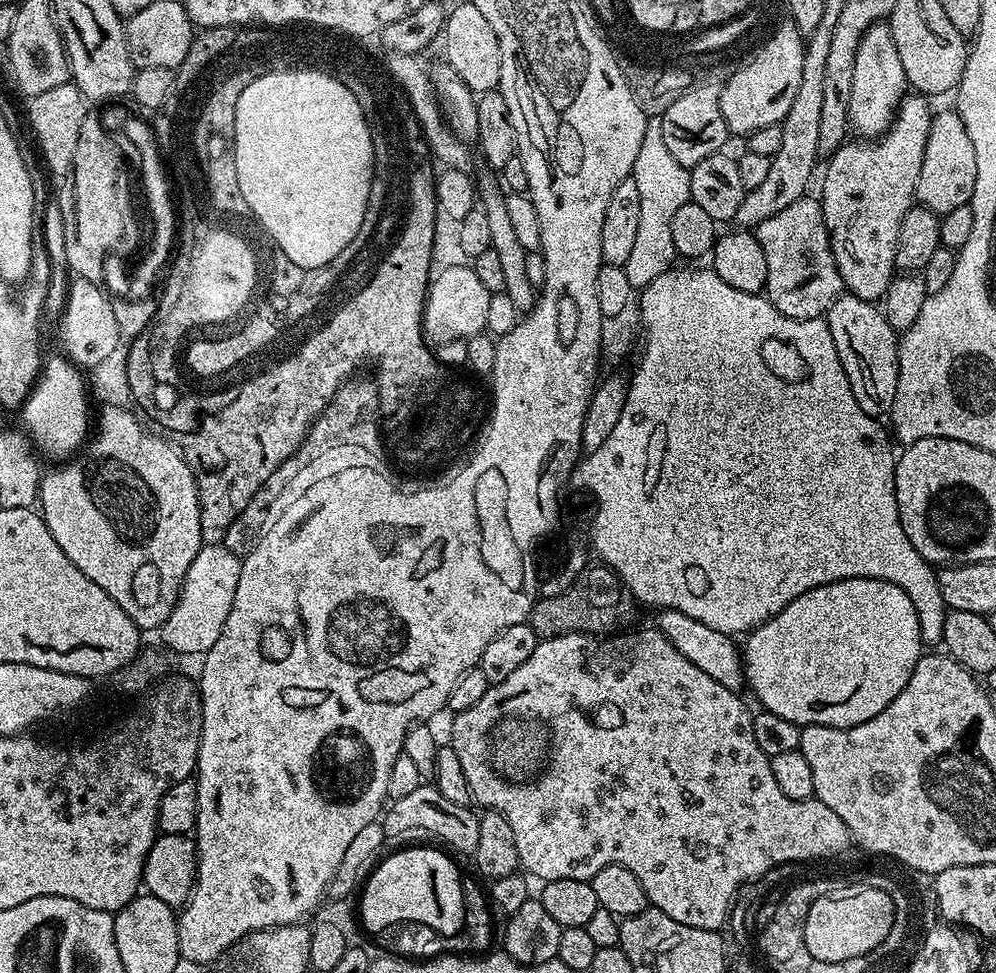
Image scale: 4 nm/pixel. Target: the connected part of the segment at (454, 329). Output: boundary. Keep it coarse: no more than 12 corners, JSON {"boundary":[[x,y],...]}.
{"boundary":[[471,263],[431,277],[424,323],[436,342],[483,333],[493,292]]}

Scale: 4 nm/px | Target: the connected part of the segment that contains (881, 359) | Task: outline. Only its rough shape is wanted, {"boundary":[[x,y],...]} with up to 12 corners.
{"boundary":[[841,294],[826,313],[850,390],[887,417],[898,333],[873,301]]}

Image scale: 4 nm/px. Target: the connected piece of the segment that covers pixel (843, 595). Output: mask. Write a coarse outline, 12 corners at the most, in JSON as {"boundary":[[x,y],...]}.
{"boundary":[[830,582],[747,633],[786,722],[853,728],[920,661],[893,584]]}

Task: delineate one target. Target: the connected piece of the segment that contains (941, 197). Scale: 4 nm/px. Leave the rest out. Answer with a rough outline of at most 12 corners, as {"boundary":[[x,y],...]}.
{"boundary":[[937,111],[926,138],[919,207],[972,203],[978,162],[966,122]]}

